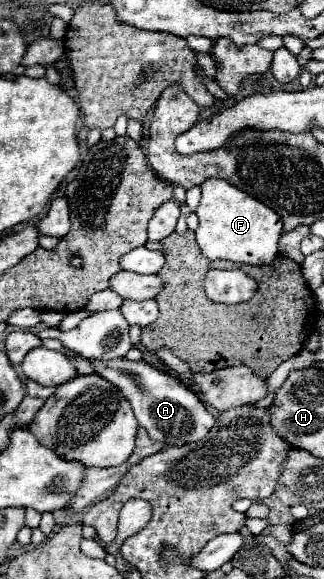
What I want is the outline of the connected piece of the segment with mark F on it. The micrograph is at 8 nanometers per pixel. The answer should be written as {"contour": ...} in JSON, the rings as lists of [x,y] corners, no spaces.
{"contour":[[[207,181],[201,185],[203,195],[197,207],[199,227],[195,229],[197,243],[207,259],[227,259],[245,265],[271,265],[279,253],[281,221],[279,215],[255,197],[233,187],[229,181]]]}

